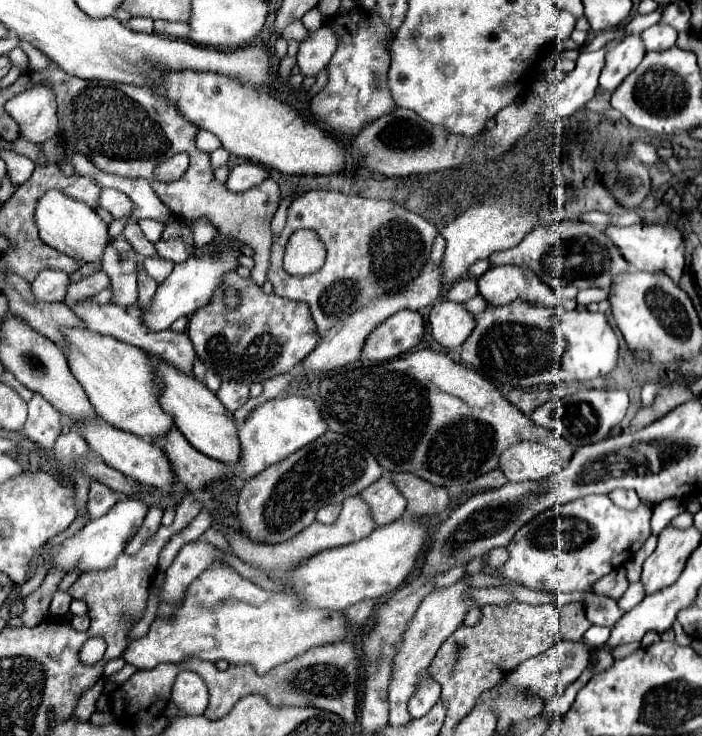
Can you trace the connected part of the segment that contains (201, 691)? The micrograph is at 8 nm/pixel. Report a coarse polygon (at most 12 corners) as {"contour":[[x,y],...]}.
{"contour":[[180,671],[172,703],[182,715],[202,715],[208,687],[194,671]]}

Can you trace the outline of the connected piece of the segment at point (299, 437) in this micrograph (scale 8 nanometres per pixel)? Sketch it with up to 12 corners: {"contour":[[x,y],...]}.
{"contour":[[306,397],[256,407],[240,425],[238,481],[328,431]]}

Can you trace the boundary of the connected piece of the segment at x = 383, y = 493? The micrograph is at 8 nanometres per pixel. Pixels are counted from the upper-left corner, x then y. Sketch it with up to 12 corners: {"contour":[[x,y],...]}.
{"contour":[[386,475],[360,497],[376,527],[400,519],[406,499]]}

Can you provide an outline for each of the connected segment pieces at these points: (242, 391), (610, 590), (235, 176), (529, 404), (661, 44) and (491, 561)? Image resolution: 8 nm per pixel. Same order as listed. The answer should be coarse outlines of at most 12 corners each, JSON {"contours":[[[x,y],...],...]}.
{"contours":[[[222,383],[216,397],[230,413],[248,401],[248,385]],[[626,569],[612,571],[592,587],[594,593],[620,599],[628,589]],[[240,163],[230,171],[226,187],[246,191],[268,177],[264,167]],[[512,389],[508,401],[524,415],[544,401],[552,399],[552,391]],[[656,23],[640,37],[646,51],[676,45],[678,31]],[[504,547],[488,553],[488,565],[494,569],[508,561]]]}

